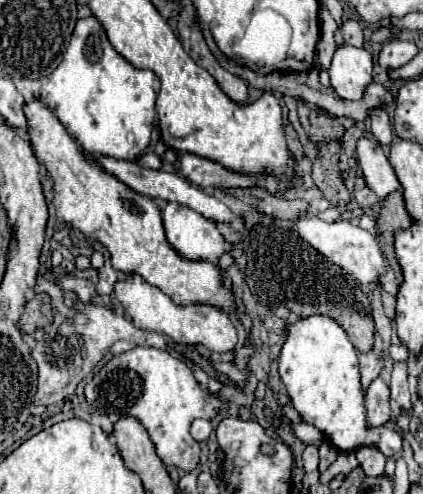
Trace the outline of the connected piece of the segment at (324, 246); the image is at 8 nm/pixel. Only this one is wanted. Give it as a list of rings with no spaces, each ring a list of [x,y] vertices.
[[[299,214],[299,218],[293,222],[293,228],[319,254],[323,254],[325,258],[329,258],[331,262],[341,266],[345,272],[355,276],[361,284],[371,284],[371,282],[379,280],[379,276],[383,274],[383,254],[381,254],[381,248],[371,232],[367,232],[355,224],[349,224],[345,220],[327,224],[325,220],[311,216],[311,214]]]

